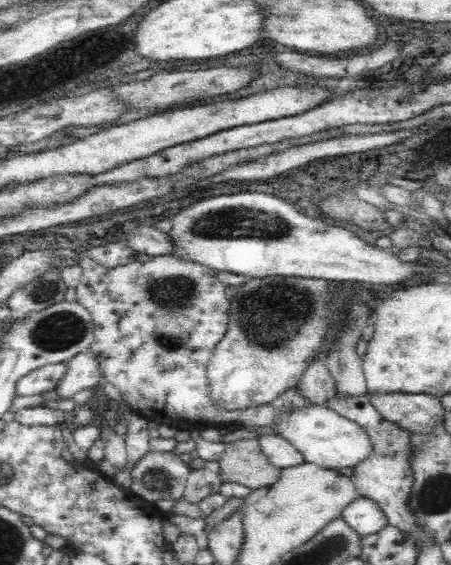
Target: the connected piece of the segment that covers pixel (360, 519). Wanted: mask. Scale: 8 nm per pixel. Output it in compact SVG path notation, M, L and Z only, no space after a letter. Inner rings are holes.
M362 496L347 504L341 516L362 537L382 530L389 523L384 511L374 500Z

